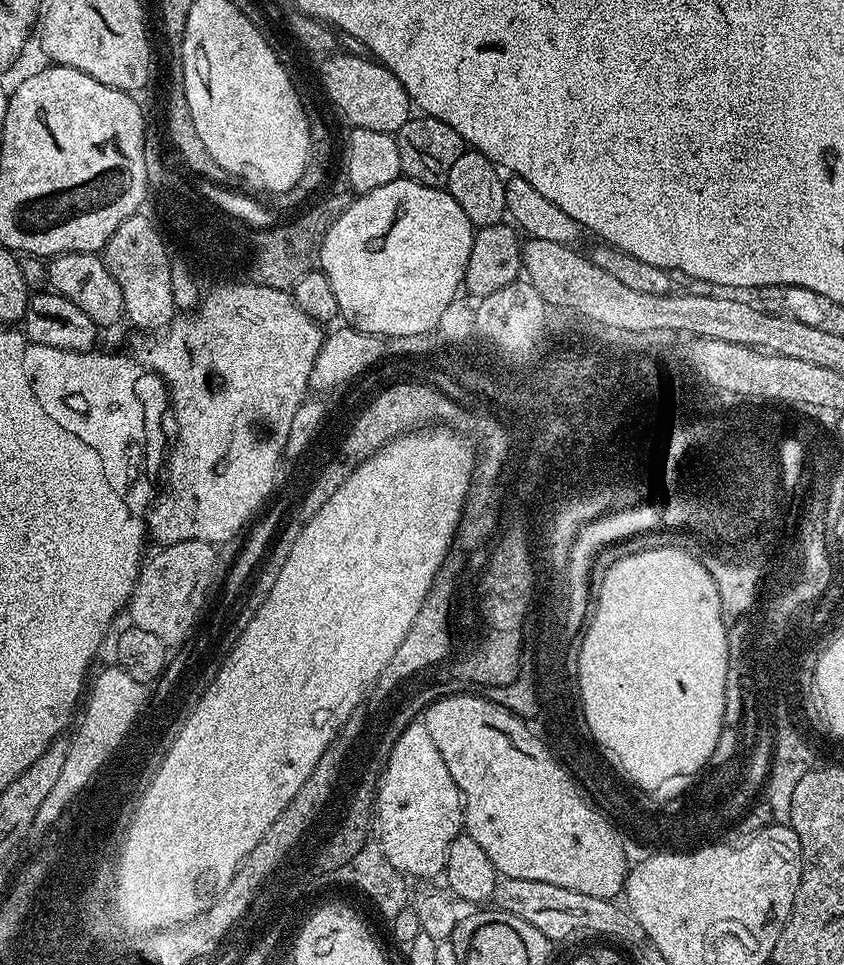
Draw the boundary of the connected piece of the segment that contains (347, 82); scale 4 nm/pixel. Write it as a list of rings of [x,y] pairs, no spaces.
[[[329,55],[320,68],[323,95],[332,99],[333,106],[349,120],[352,128],[395,134],[410,119],[410,101],[402,82],[398,82],[391,70],[367,55],[340,55]]]

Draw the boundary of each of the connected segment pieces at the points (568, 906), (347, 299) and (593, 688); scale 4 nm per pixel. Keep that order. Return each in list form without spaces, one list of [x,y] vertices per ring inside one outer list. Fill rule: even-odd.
[[[506,879],[497,881],[491,903],[499,911],[514,914],[521,920],[540,930],[543,936],[566,936],[581,928],[604,929],[604,932],[618,934],[621,939],[628,939],[636,947],[643,947],[647,936],[638,920],[625,907],[616,912],[617,903],[610,906],[604,904],[604,899],[581,894],[566,887],[553,886],[548,882],[531,881],[529,879]]]
[[[401,178],[351,201],[325,234],[318,268],[326,274],[334,298],[338,298],[340,316],[359,332],[381,338],[425,336],[435,329],[442,310],[461,291],[473,233],[470,218],[443,187]]]
[[[644,548],[641,552],[632,552],[621,560],[616,560],[608,568],[604,581],[600,584],[600,597],[595,597],[594,611],[582,632],[580,645],[579,673],[583,679],[583,698],[586,705],[590,726],[595,728],[596,736],[608,746],[615,749],[615,763],[619,771],[636,788],[642,784],[660,784],[668,776],[677,773],[692,772],[693,768],[714,751],[718,746],[720,735],[725,727],[724,695],[726,694],[727,672],[727,638],[726,626],[723,625],[723,614],[720,609],[718,588],[714,578],[709,574],[703,559],[691,556],[684,548]]]

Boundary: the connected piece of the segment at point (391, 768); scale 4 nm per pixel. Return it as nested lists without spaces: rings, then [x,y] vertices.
[[[422,722],[406,726],[396,744],[392,746],[376,789],[374,831],[376,839],[380,841],[382,853],[392,866],[408,878],[439,877],[444,870],[446,850],[450,842],[454,842],[454,838],[461,835],[463,826],[464,797],[461,796],[454,778],[450,778],[450,770],[446,770],[446,762],[442,762],[442,754],[438,754],[438,746],[434,746],[430,730],[426,730]]]

